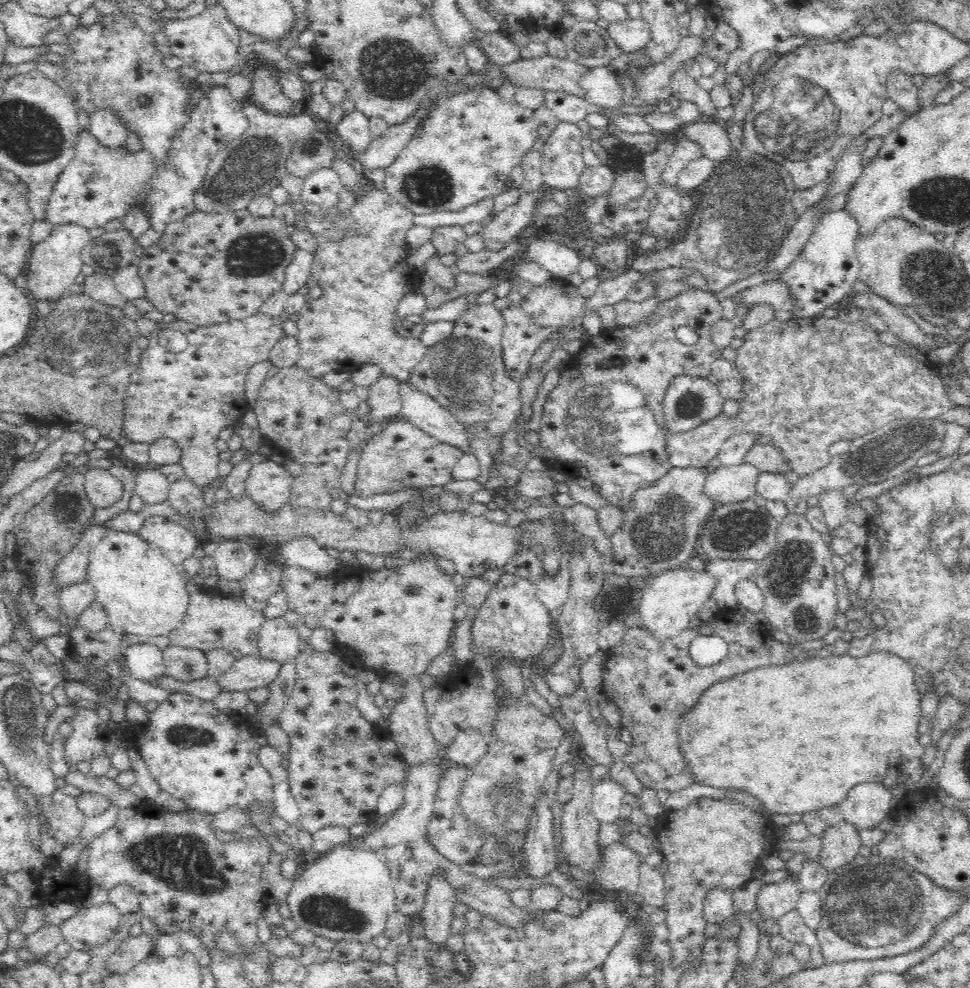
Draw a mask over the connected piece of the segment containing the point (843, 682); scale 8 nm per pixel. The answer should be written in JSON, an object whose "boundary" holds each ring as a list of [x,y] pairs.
{"boundary":[[[878,652],[856,660],[850,656],[832,654],[826,658],[809,658],[805,660],[795,659],[788,664],[759,667],[740,676],[732,676],[722,682],[709,684],[700,694],[694,706],[679,716],[676,722],[676,737],[678,737],[679,755],[685,762],[689,771],[689,778],[694,784],[710,786],[726,792],[746,792],[754,796],[762,804],[767,814],[801,814],[818,812],[821,808],[838,805],[844,800],[844,792],[852,788],[852,784],[858,784],[860,780],[880,780],[886,786],[907,786],[910,778],[918,776],[918,772],[924,766],[925,747],[919,744],[918,726],[922,718],[920,700],[917,698],[917,690],[913,686],[912,668],[903,659],[888,653]]]}

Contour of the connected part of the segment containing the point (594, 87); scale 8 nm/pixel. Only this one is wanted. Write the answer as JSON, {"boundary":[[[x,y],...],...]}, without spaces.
{"boundary":[[[592,67],[586,74],[582,85],[588,93],[588,99],[595,104],[609,108],[624,108],[626,93],[620,79],[606,67]]]}

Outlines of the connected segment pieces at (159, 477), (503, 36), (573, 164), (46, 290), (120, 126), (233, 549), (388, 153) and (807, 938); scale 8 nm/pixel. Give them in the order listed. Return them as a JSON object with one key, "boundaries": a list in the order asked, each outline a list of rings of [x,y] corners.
{"boundaries":[[[[144,464],[135,468],[135,481],[133,490],[144,500],[153,505],[167,499],[170,479],[160,466]]],[[[498,30],[483,35],[478,34],[476,43],[482,47],[487,58],[499,66],[516,62],[520,58],[521,48],[514,43],[506,31]]],[[[558,122],[554,130],[548,134],[542,146],[542,177],[545,188],[555,190],[574,189],[578,186],[578,176],[585,168],[583,148],[580,145],[582,130],[572,122]]],[[[76,223],[55,225],[52,232],[38,244],[33,244],[26,266],[25,288],[34,300],[56,302],[56,298],[70,293],[70,286],[75,283],[75,278],[80,274],[83,261],[81,260],[82,248],[92,240],[88,228]]],[[[98,106],[92,110],[90,117],[90,130],[107,146],[120,146],[125,144],[129,129],[124,118],[121,118],[113,106]]],[[[244,539],[219,541],[213,554],[217,574],[227,581],[238,581],[250,572],[259,555],[255,548],[244,542]]],[[[428,109],[417,111],[407,122],[402,125],[391,126],[384,135],[371,139],[362,152],[350,152],[349,160],[360,164],[359,171],[370,173],[376,169],[386,169],[404,150],[408,140],[420,128]]],[[[794,908],[790,912],[781,916],[778,920],[780,925],[779,935],[793,942],[794,944],[804,944],[811,949],[811,966],[820,968],[825,964],[822,955],[819,953],[815,930],[806,924],[802,915]]]]}

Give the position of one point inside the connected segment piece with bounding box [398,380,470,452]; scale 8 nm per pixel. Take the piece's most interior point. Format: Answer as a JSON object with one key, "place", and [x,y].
{"place":[422,410]}

